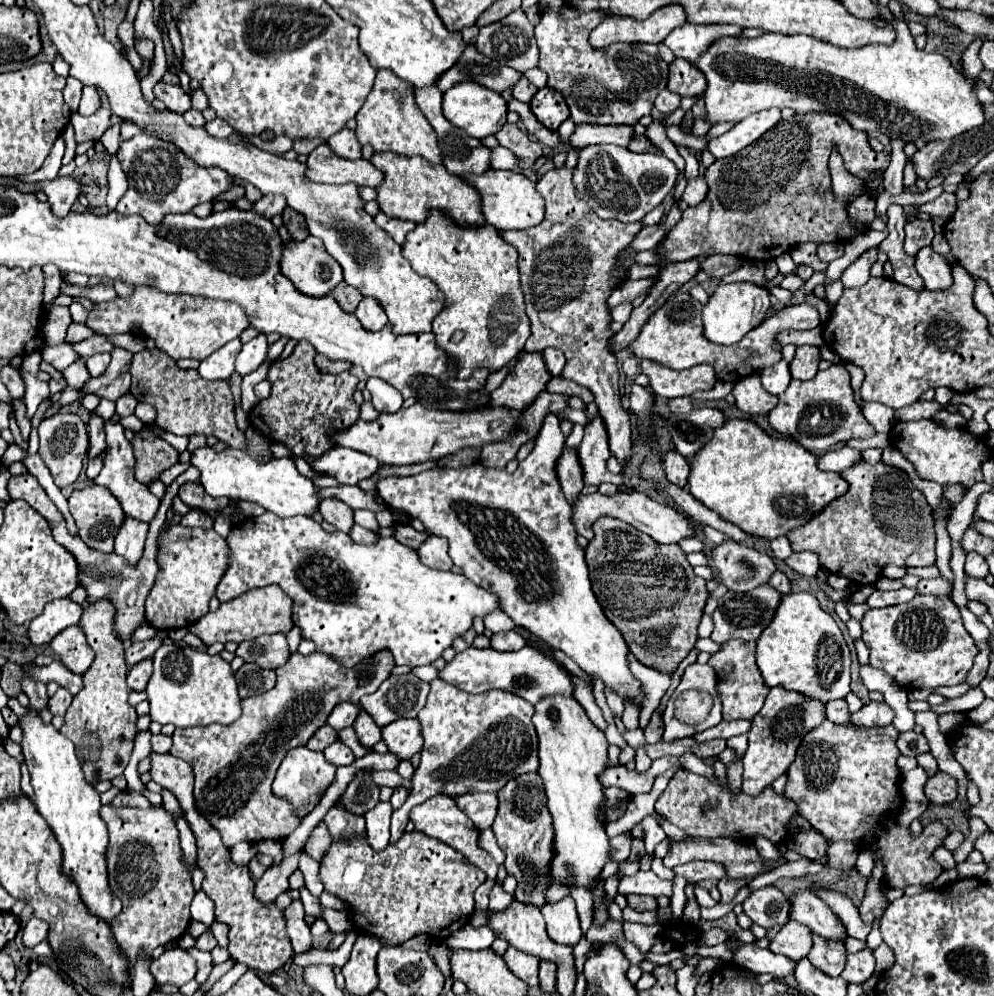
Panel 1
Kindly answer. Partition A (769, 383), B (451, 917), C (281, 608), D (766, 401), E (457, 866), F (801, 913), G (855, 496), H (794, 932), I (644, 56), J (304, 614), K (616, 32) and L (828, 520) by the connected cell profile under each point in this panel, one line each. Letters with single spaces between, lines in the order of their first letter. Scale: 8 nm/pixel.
A
B E
C
D
F
G L
H
I
J
K

